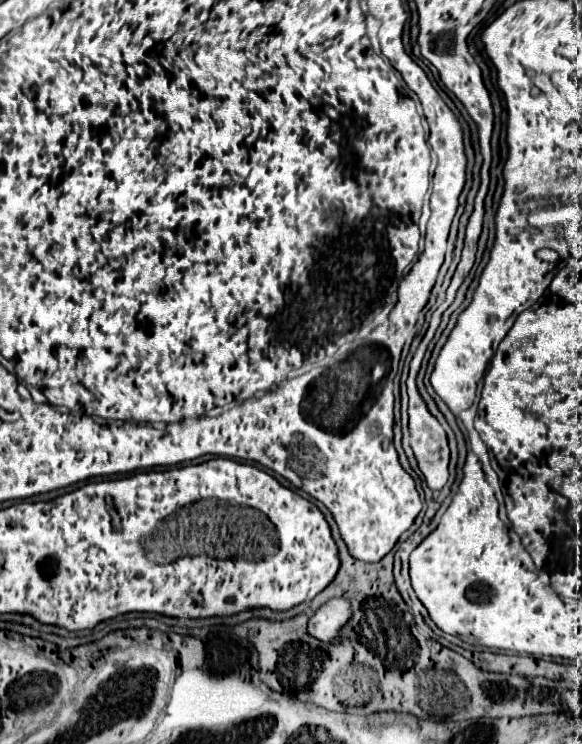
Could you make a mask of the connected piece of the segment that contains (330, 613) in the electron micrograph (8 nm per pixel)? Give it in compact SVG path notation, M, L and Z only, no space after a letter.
M330 600L310 618L308 632L322 642L334 642L338 640L338 630L344 626L344 622L348 622L348 618L348 600Z

